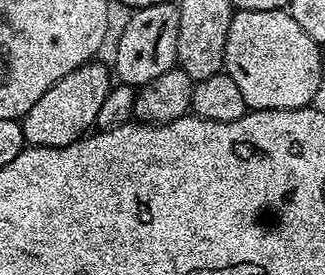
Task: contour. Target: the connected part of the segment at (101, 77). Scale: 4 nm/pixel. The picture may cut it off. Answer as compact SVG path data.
M91 62L72 70L72 74L64 74L32 110L23 116L22 138L27 145L35 148L59 148L83 139L96 125L96 114L100 114L100 106L104 98L108 98L112 87L112 72L99 62Z

